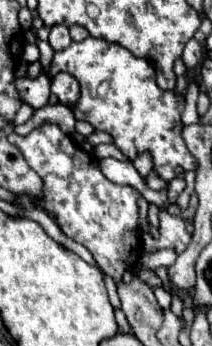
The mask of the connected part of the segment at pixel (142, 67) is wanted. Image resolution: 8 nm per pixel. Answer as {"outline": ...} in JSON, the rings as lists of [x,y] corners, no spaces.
{"outline":[[[85,38],[83,42],[71,42],[69,48],[55,52],[47,76],[53,78],[59,72],[69,72],[81,84],[81,98],[73,108],[76,120],[89,122],[95,130],[105,130],[113,136],[113,144],[133,160],[139,152],[149,150],[153,154],[153,170],[165,180],[175,178],[175,168],[181,166],[195,170],[195,158],[189,154],[181,138],[181,112],[185,100],[173,90],[161,90],[155,84],[155,70],[145,58],[133,56],[119,44]]]}

